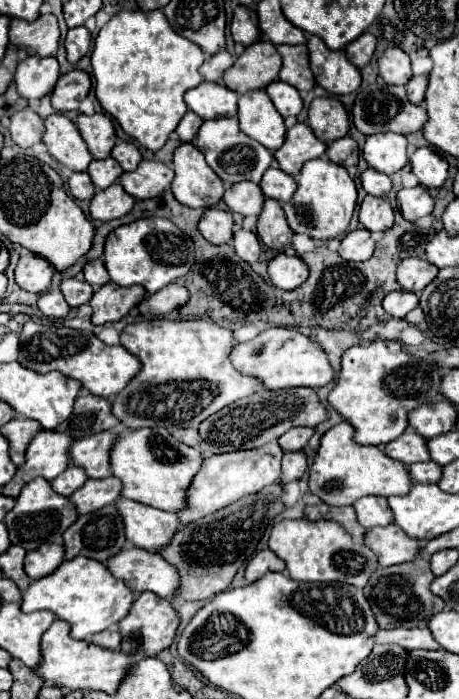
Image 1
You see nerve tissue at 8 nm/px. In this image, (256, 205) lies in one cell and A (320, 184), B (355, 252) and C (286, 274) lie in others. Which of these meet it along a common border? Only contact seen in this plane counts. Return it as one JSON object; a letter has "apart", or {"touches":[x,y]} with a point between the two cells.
{"A":"apart","B":"apart","C":"apart"}

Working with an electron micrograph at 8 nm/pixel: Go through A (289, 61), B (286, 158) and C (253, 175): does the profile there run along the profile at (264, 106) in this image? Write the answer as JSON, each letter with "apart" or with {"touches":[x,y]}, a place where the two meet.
{"A":"apart","B":{"touches":[283,143]},"C":{"touches":[252,137]}}

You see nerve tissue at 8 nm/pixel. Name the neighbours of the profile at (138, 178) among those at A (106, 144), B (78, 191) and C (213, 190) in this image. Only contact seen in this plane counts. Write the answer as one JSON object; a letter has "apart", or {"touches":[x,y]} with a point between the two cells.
{"A":"apart","B":"apart","C":{"touches":[173,177]}}

